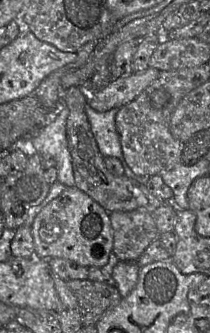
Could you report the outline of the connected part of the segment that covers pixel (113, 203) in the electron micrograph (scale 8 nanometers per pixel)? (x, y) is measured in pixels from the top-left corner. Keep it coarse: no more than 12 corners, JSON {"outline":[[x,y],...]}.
{"outline":[[77,86],[62,92],[75,186],[109,213],[164,202],[106,168]]}

